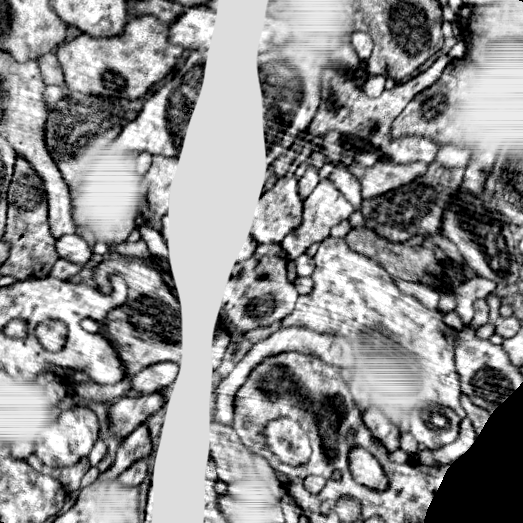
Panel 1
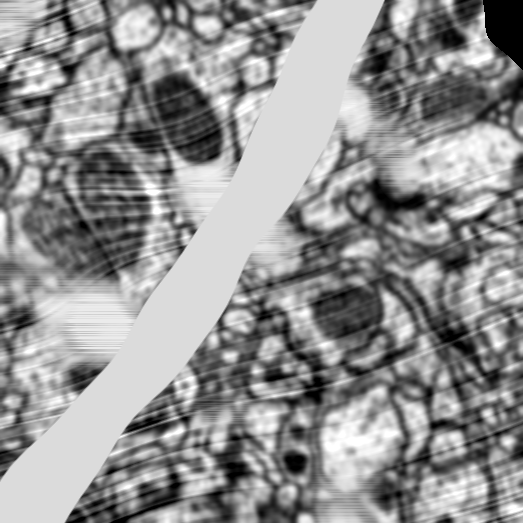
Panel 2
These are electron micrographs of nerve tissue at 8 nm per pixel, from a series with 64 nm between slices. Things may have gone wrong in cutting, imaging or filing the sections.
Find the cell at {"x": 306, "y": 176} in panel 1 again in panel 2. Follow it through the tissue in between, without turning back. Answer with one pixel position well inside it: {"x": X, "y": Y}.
{"x": 254, "y": 69}

